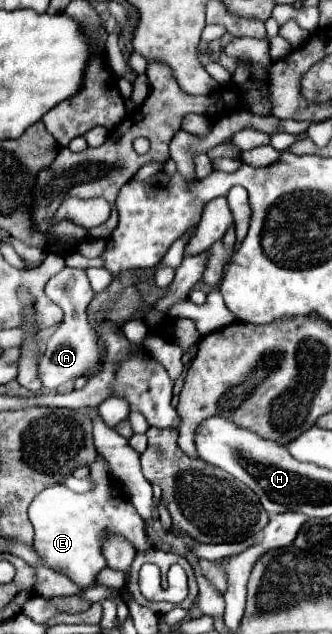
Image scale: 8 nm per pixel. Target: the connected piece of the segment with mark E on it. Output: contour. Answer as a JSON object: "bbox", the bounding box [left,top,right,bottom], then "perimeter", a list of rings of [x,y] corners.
{"bbox":[28,455,150,587],"perimeter":[[[102,455],[90,465],[90,473],[96,481],[94,489],[88,493],[74,493],[64,483],[46,487],[38,497],[30,503],[28,515],[34,525],[34,547],[36,551],[52,565],[60,567],[66,577],[82,587],[90,587],[96,581],[96,575],[106,567],[106,559],[102,555],[100,535],[104,531],[118,533],[126,537],[138,551],[150,549],[150,541],[146,539],[144,519],[134,511],[134,505],[122,495],[120,499],[112,499],[110,491],[114,487],[114,477],[110,473],[108,463]]]}

